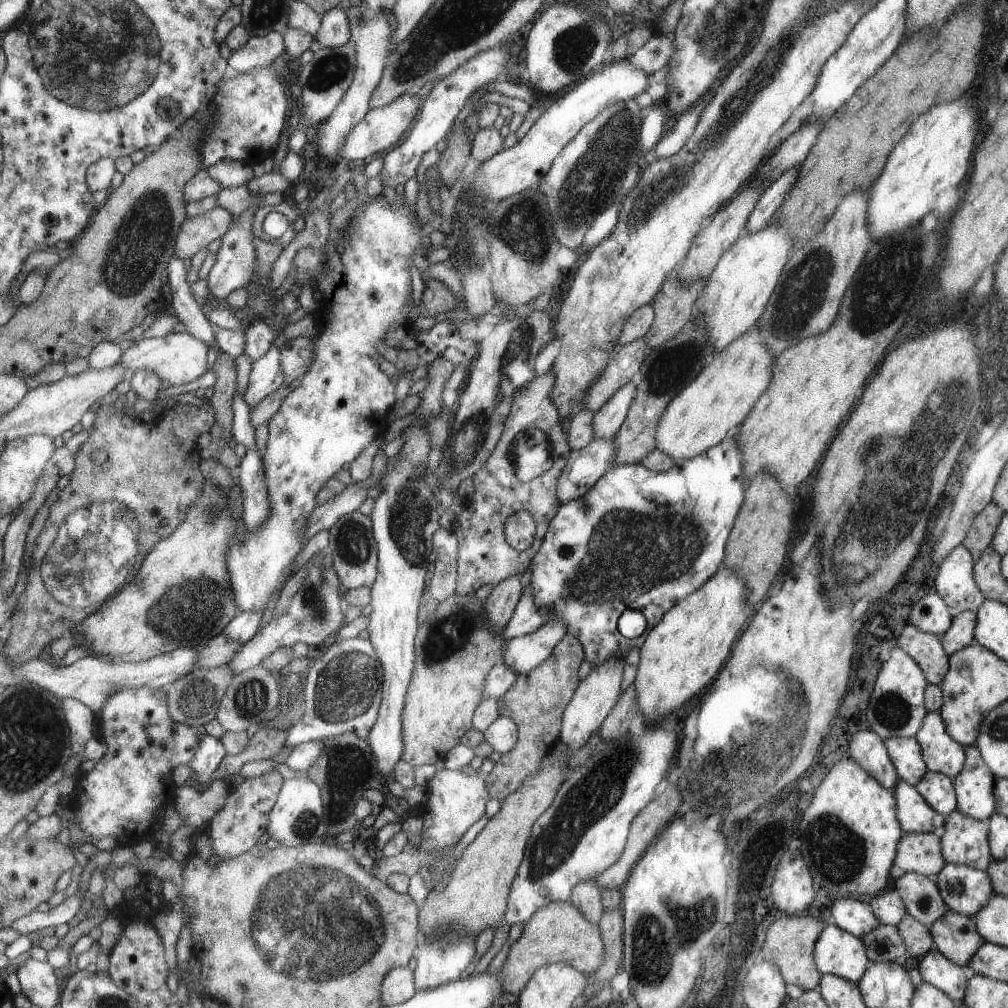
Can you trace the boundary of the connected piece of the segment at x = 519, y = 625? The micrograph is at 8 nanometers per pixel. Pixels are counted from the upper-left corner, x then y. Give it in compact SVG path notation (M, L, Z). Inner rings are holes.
M529 583L522 591L512 618L505 624L502 636L504 636L504 640L508 640L520 635L533 633L540 629L546 621L541 611L537 609L537 606L534 606L532 588L530 588Z

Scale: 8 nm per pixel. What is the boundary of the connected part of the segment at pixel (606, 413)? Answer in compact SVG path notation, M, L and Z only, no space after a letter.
M640 375L632 377L628 384L621 386L620 390L608 402L605 402L598 412L595 412L592 422L594 440L598 440L598 438L610 440L620 430L637 394L636 388L640 381Z

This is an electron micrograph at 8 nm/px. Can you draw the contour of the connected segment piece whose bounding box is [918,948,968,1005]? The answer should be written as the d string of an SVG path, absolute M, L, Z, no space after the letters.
M937 949L929 951L919 962L924 983L937 987L956 1001L964 1002L968 990L968 981L962 967L946 959Z

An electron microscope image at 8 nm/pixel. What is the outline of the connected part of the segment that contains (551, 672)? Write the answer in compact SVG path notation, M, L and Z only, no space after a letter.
M566 634L538 668L517 676L502 698L498 699L500 714L517 723L520 740L510 753L505 753L495 763L490 775L485 776L490 797L503 802L527 777L536 777L544 769L544 758L560 740L561 721L580 684L578 670L584 660L585 649L581 641L574 635Z

